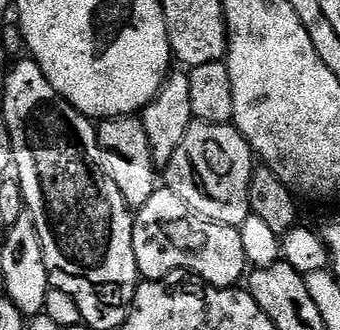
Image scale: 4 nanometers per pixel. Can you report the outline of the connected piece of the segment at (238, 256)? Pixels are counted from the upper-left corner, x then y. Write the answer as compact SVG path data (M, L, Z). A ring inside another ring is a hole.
M156 187L153 198L149 198L149 202L145 202L145 206L134 213L134 218L133 254L137 258L137 270L144 281L163 282L168 279L166 276L174 272L192 272L203 279L204 285L234 288L244 279L249 265L238 228L212 224L196 216L188 204L173 194L171 188Z

